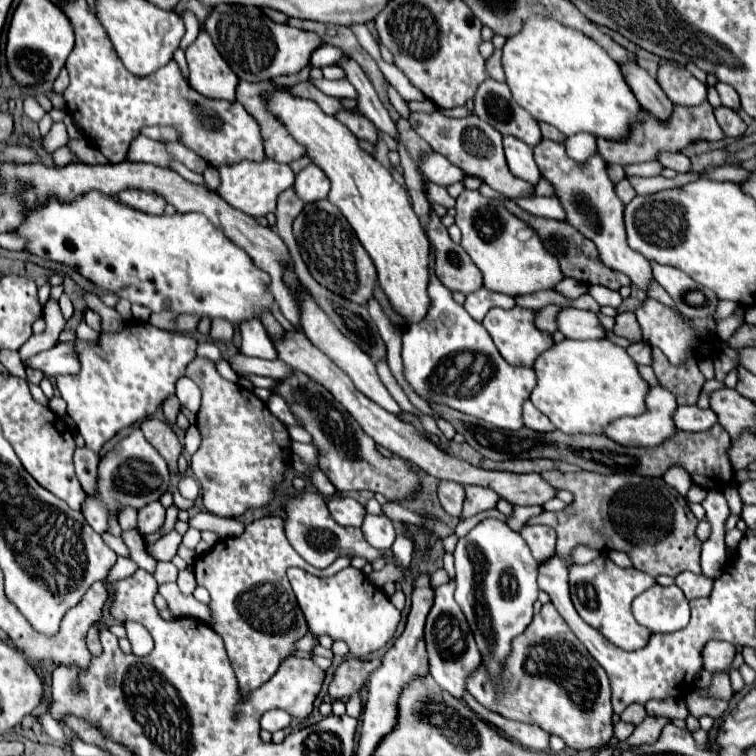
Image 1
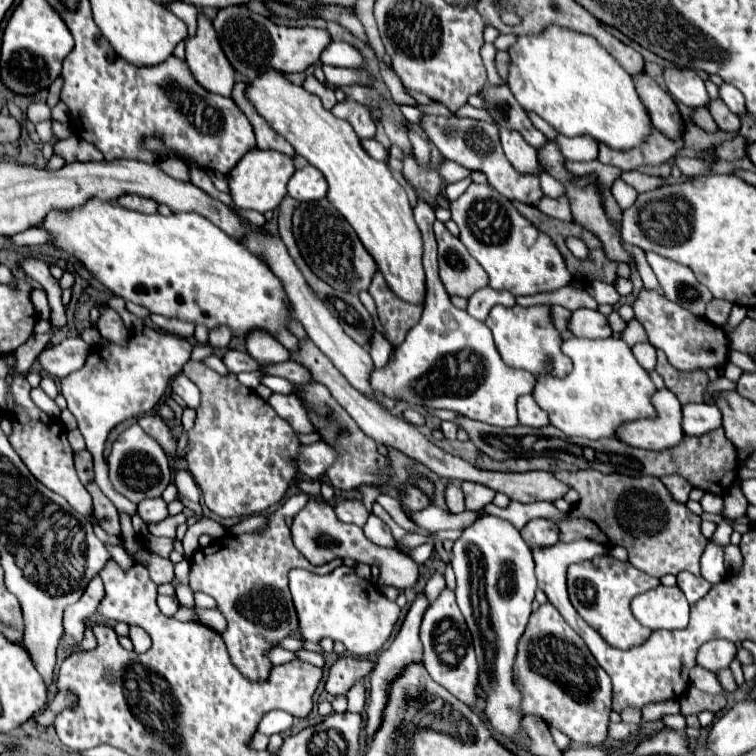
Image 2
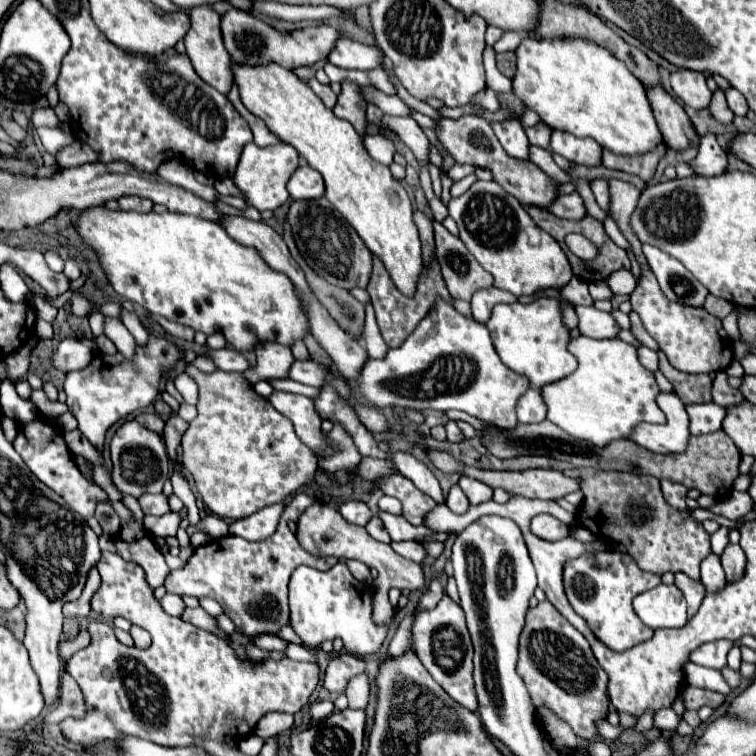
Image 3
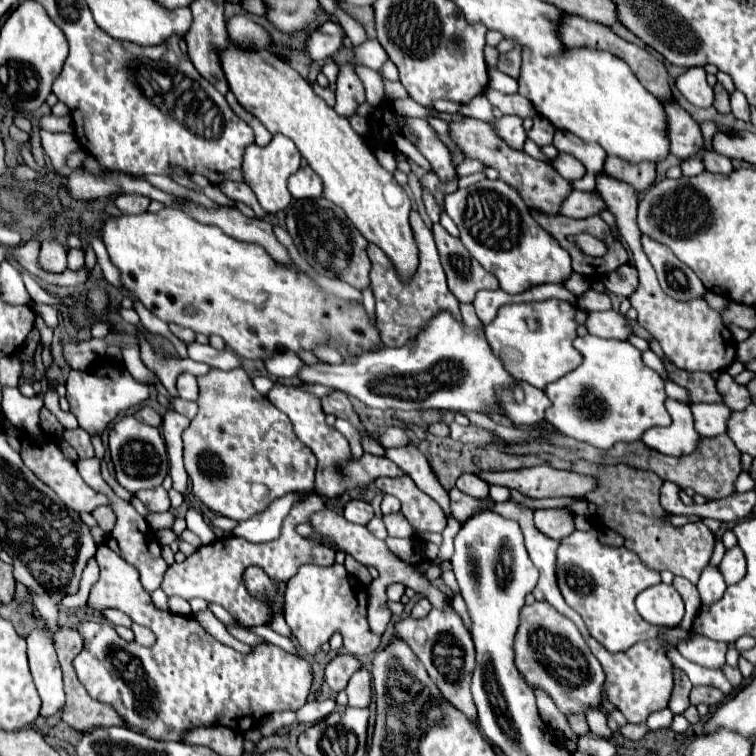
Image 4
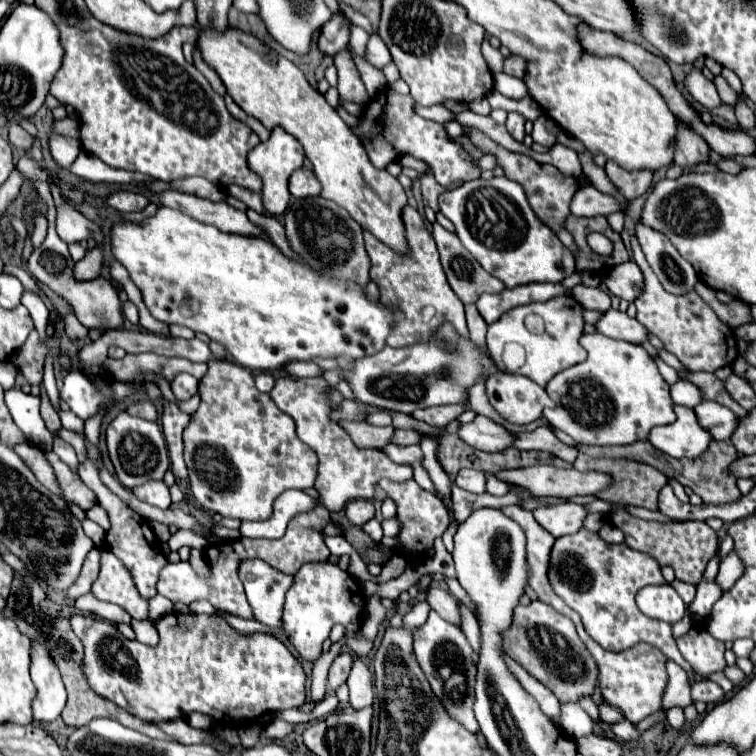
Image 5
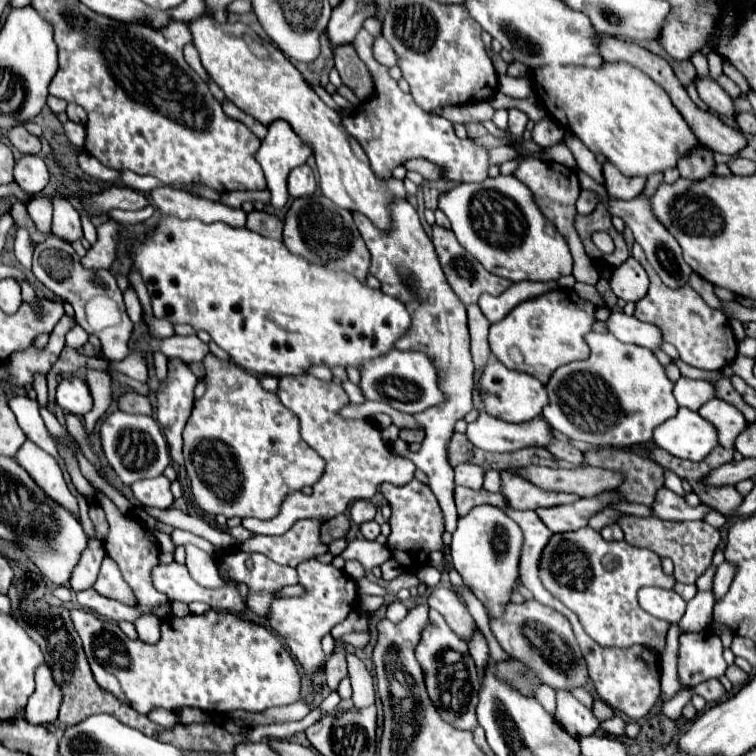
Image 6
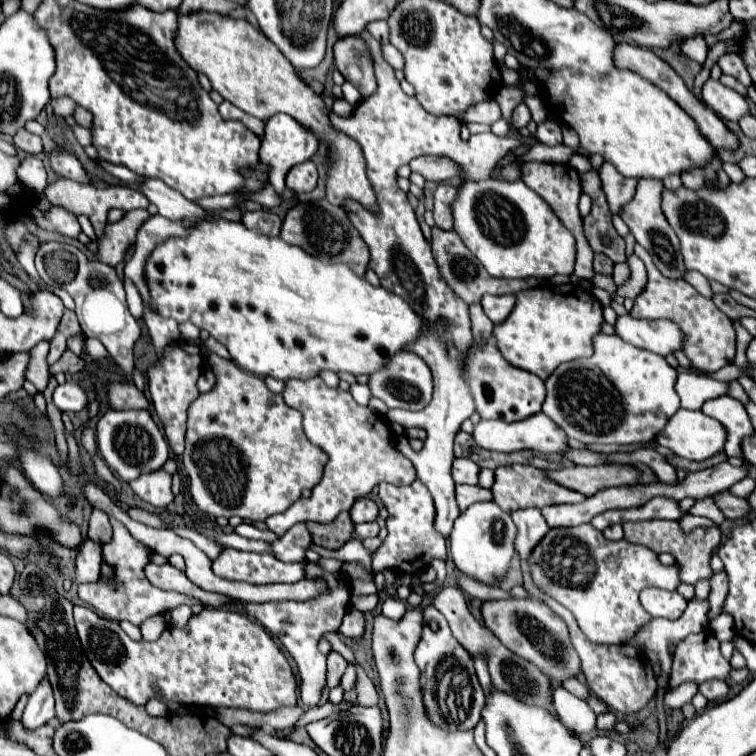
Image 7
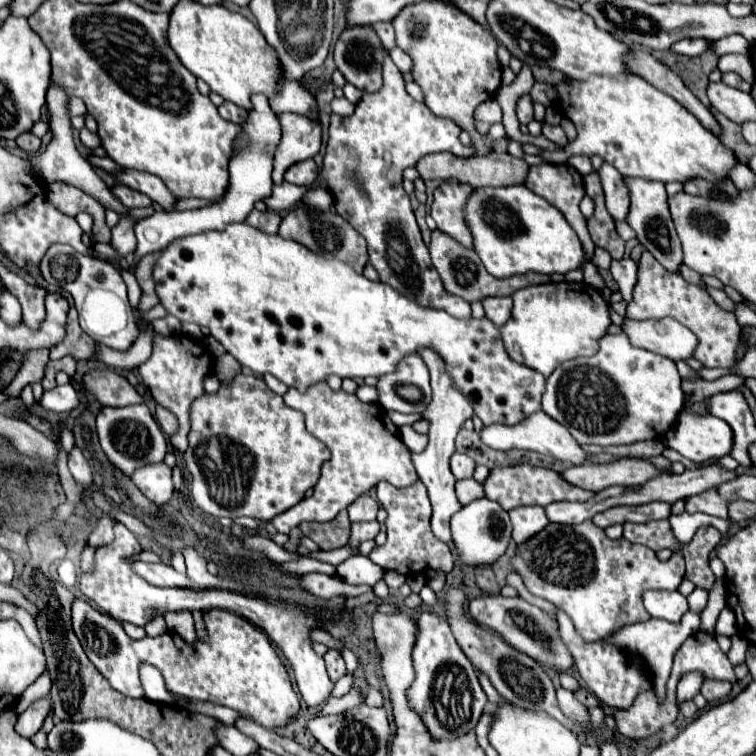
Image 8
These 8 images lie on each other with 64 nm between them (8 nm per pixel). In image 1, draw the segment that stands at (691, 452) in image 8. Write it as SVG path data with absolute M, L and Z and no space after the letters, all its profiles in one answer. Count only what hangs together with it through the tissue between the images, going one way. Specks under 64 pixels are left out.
M654 386L646 396L646 404L648 412L644 412L644 416L626 416L616 420L616 424L608 424L606 436L616 440L618 444L636 448L654 448L672 438L676 434L676 396L672 396L672 392L668 392L666 388Z

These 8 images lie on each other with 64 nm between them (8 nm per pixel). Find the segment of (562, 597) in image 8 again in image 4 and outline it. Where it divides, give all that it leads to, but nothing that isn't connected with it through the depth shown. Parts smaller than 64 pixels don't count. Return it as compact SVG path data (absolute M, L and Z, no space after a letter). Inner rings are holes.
M576 530L560 542L556 578L566 604L584 618L590 636L596 638L606 650L628 650L636 642L656 640L660 636L662 628L646 622L634 606L634 596L638 592L660 584L660 572L648 568L632 550L624 546L616 548L602 544L597 530ZM668 644L668 658L672 660L674 666L678 666L680 670L684 670L690 678L690 682L694 686L706 684L706 686L716 686L718 690L722 690L724 694L732 692L732 684L726 680L726 676L722 674L722 670L708 670L708 668L698 668L696 664L692 664L690 660L686 660L674 644Z

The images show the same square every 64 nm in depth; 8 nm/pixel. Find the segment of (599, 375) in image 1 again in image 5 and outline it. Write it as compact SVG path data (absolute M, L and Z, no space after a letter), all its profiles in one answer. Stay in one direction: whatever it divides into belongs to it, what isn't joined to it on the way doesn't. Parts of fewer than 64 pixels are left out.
M584 334L580 344L586 346L588 358L580 364L574 364L558 372L546 386L548 396L554 400L554 408L544 410L544 418L556 428L572 436L578 444L632 444L638 440L648 440L648 434L654 426L670 424L674 420L674 402L670 398L670 386L658 372L654 358L636 344L614 340L602 334Z

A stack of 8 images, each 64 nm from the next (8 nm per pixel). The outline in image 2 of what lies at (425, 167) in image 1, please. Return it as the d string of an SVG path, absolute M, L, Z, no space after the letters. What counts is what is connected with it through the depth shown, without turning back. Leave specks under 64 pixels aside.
M444 160L442 166L440 166L440 176L442 176L444 182L450 184L450 182L458 182L462 178L468 178L470 176L470 170L464 168L464 166L460 166L460 164L456 164L456 162Z

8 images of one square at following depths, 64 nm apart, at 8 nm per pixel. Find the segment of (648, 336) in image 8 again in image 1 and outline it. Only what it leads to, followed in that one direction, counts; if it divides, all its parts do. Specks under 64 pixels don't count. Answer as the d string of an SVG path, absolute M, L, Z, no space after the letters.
M564 308L558 314L558 328L566 338L588 340L588 338L604 338L606 330L602 328L598 314L590 310L574 310Z

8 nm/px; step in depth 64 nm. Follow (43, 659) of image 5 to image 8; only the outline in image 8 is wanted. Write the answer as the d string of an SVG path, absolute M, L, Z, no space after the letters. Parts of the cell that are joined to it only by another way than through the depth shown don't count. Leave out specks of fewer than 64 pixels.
M48 698L34 702L30 708L26 708L26 710L18 716L16 732L18 732L20 736L24 736L24 738L32 738L32 736L40 730L42 722L44 722L44 718L46 718L46 714L48 714L48 710L50 710L50 700L48 700Z

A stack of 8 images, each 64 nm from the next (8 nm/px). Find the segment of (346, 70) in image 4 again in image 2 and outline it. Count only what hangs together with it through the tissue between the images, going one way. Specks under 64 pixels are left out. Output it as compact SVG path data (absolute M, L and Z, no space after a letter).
M346 96L344 102L338 102L332 108L332 114L338 116L338 118L348 120L352 124L354 132L358 134L358 138L374 138L376 124L372 122L368 108L362 106L360 102L356 102L356 100L352 100L352 98Z

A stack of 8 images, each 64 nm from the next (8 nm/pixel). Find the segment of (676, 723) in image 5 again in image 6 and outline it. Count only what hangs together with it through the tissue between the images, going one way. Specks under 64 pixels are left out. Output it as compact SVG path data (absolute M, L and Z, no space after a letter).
M684 686L676 696L672 696L672 698L668 698L668 700L662 702L662 712L664 712L668 718L676 720L676 718L682 714L682 708L690 702L690 698L692 698L692 688Z

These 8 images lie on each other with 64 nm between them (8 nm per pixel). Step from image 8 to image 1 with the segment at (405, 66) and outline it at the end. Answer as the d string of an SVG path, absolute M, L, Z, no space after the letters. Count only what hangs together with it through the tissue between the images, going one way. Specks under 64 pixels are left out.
M322 44L310 58L310 64L312 66L330 66L330 64L338 64L340 58L350 58L342 48L338 46L332 46L332 44Z

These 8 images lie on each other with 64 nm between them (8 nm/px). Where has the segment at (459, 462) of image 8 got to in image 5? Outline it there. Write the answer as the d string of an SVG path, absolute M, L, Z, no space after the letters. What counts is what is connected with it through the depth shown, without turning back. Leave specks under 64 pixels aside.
M462 468L456 476L456 484L468 492L474 494L482 494L486 492L484 484L486 484L486 474L480 470L472 470L472 468Z

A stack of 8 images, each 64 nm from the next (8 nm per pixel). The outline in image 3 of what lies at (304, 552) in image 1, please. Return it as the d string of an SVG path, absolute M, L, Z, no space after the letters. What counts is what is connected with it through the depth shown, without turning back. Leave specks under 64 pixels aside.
M318 502L312 508L308 508L304 512L304 516L300 516L298 520L298 530L296 530L296 538L300 540L300 544L312 552L312 554L320 554L320 556L344 556L344 558L354 558L364 562L368 568L376 568L378 570L378 578L372 582L372 620L378 626L384 626L391 622L393 618L393 606L389 602L388 590L390 588L408 588L408 590L424 590L424 572L420 568L420 564L410 562L402 556L398 556L388 544L374 540L366 528L356 526L346 522L338 510Z

